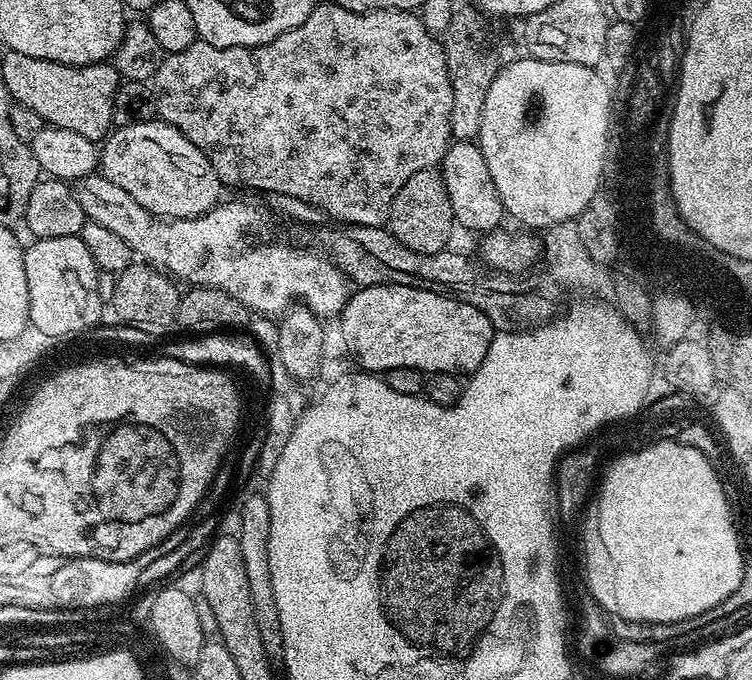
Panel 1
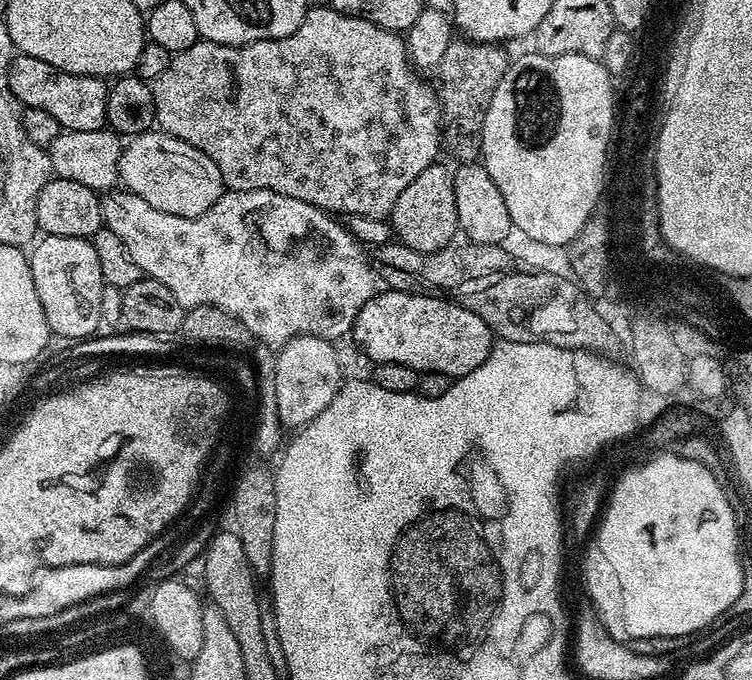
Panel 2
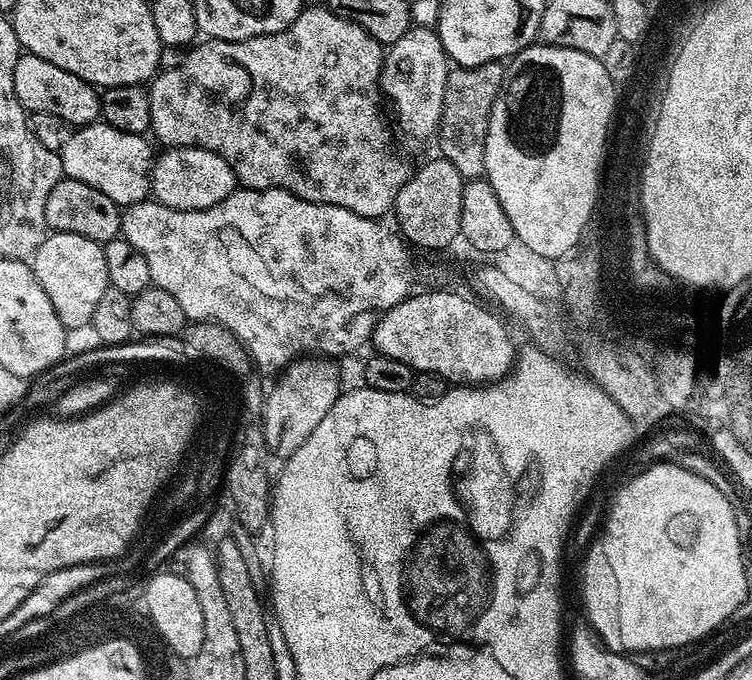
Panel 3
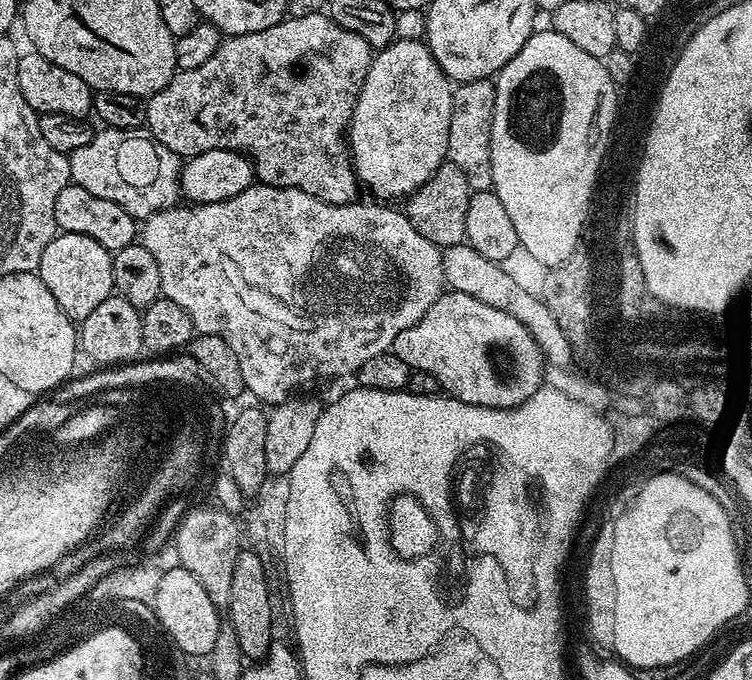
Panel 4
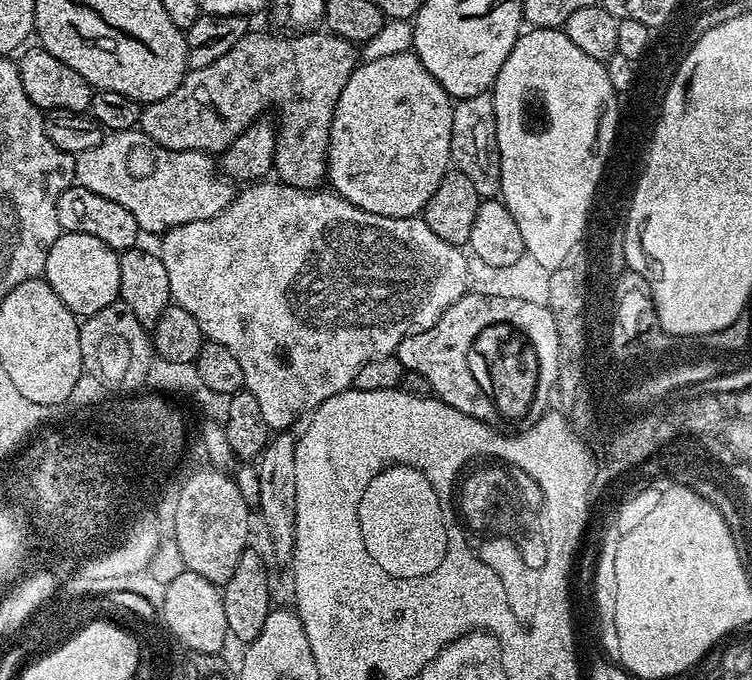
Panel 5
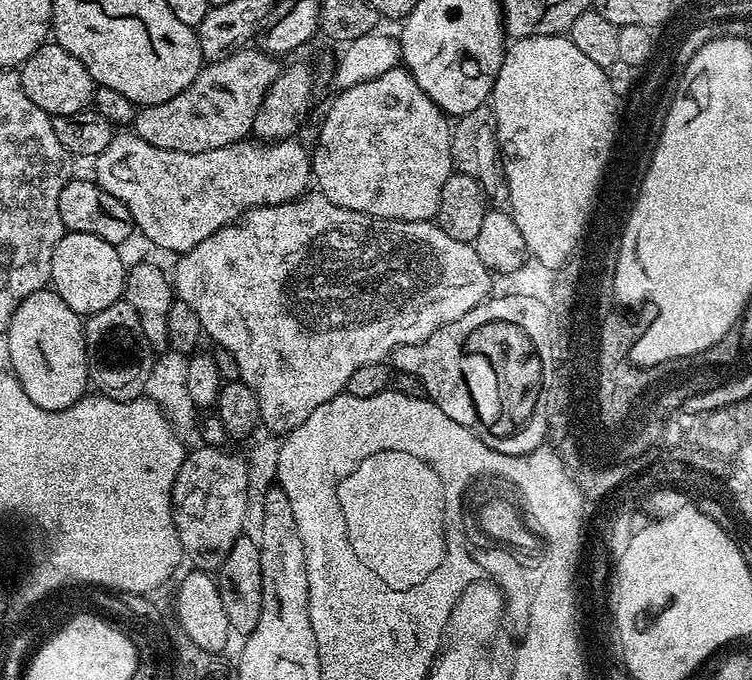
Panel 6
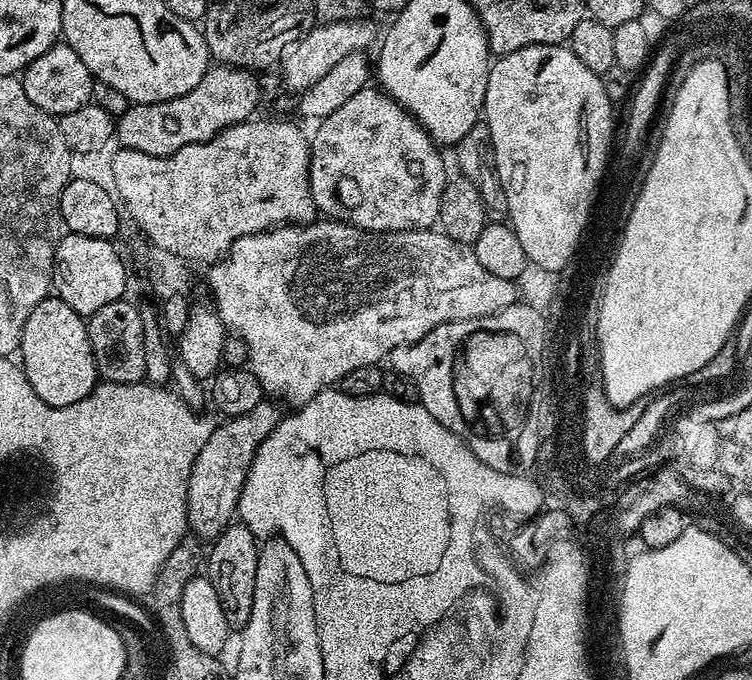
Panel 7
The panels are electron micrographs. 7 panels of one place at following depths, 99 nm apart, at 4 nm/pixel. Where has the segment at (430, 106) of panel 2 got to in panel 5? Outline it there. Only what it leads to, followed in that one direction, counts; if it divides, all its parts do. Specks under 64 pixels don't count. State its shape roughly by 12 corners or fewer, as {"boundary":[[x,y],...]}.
{"boundary":[[249,31],[139,131],[223,154],[280,108],[275,175],[319,189],[358,48]]}

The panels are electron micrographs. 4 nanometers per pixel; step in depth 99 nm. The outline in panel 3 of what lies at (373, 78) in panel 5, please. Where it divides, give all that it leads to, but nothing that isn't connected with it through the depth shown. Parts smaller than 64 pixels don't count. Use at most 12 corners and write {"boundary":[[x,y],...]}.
{"boundary":[[435,27],[387,45],[383,99],[410,139],[431,141],[450,61]]}

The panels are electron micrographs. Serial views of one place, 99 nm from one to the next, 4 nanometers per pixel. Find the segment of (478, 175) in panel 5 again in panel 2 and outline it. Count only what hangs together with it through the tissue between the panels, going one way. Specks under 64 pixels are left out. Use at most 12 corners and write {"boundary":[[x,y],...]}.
{"boundary":[[456,38],[438,69],[443,151],[481,155],[486,110],[510,63]]}

